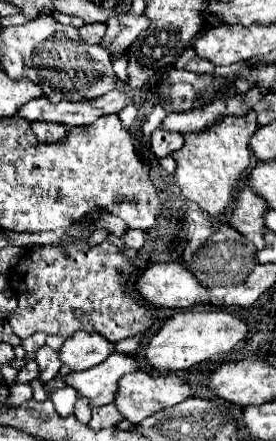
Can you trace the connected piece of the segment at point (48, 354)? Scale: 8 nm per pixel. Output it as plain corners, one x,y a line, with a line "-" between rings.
43,345
35,353
35,361
39,365
39,381
41,383
49,383
59,373
59,369
61,369
61,361
57,357
57,351
53,351
47,345

